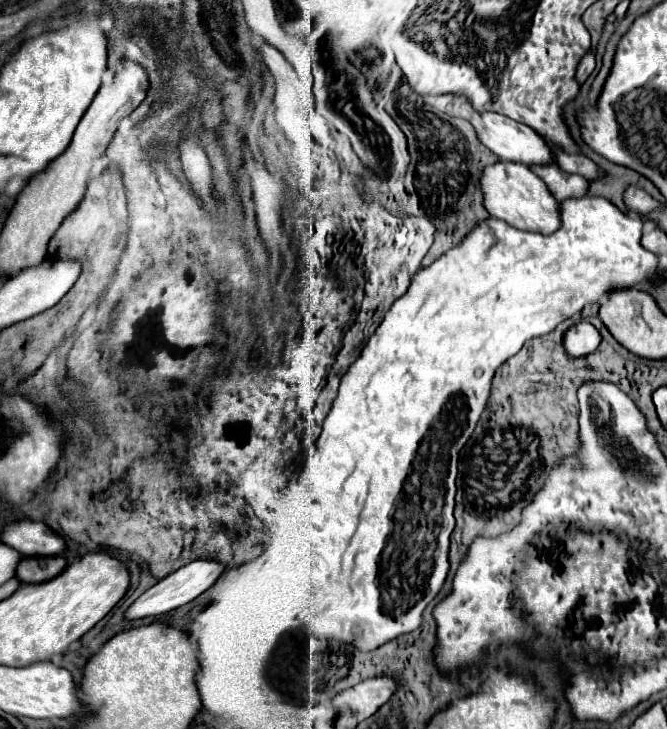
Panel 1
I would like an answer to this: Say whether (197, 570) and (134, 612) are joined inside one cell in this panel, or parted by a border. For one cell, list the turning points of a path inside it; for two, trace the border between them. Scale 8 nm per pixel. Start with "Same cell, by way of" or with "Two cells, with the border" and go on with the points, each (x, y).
Same cell, by way of (196, 579)

